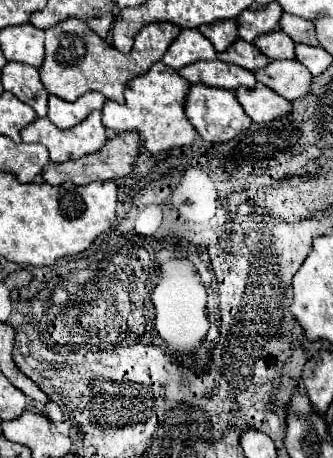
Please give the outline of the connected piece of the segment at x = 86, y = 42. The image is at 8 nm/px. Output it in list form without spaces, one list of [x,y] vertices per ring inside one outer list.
[[[66,18],[64,22],[58,22],[46,30],[46,58],[40,66],[40,80],[48,94],[66,98],[68,102],[80,98],[88,90],[98,90],[106,98],[124,102],[126,82],[148,72],[150,66],[164,56],[178,32],[180,28],[170,22],[148,24],[136,34],[132,50],[124,54],[118,52],[110,42],[94,34],[94,30],[88,28],[82,20]]]

